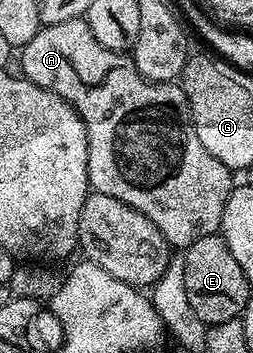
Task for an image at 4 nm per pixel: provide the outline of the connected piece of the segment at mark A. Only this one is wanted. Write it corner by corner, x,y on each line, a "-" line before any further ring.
79,17
75,20
63,20
63,24
42,26
39,32
35,32
35,36
31,36
31,40
27,45
20,47
19,62
20,58
20,73
24,77
28,78
30,82
39,84
39,88
47,88
51,92
55,92
55,96
67,100
67,104
71,104
71,108
75,108
75,112
83,120
83,124
87,128
89,184
96,193
103,196
115,196
115,200
135,208
135,212
143,212
143,216
147,216
147,220
151,220
151,224
155,224
155,228
159,228
159,232
163,232
163,236
169,242
170,247
173,248
190,246
195,244
195,240
203,240
203,236
211,236
220,231
223,208
227,208
227,200
235,189
235,181
233,182
235,174
234,171
227,169
223,164
219,164
219,160
215,160
215,156
211,156
211,152
207,152
207,148
203,148
203,143
199,141
199,136
195,136
193,117
189,114
187,96
177,82
149,82
146,80
135,68
133,59
128,53
103,48
103,44
99,44
99,40
95,40
95,32
91,32
91,28
85,23
84,17

